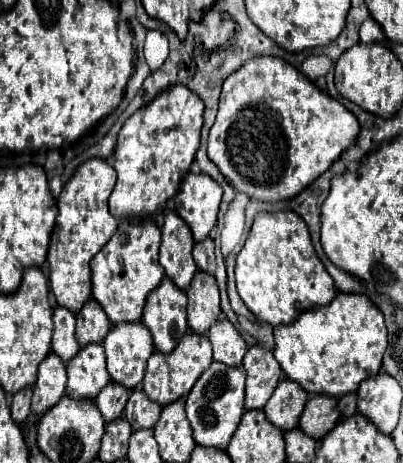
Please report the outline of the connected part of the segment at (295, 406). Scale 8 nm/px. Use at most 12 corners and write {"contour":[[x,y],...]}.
{"contour":[[282,380],[264,414],[278,430],[298,426],[308,392]]}

